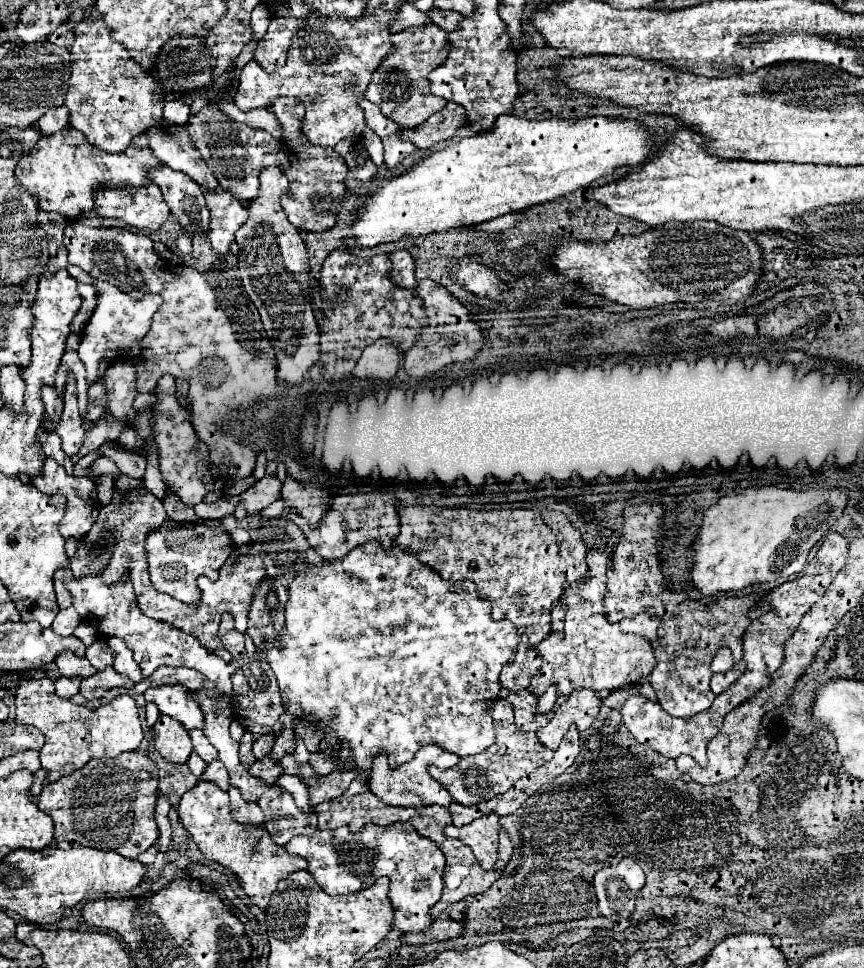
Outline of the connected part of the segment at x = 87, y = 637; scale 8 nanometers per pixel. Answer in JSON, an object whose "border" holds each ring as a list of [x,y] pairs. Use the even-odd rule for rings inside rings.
{"border":[[[81,622],[81,624],[75,628],[73,634],[75,634],[79,640],[83,640],[85,646],[89,646],[89,644],[93,644],[93,640],[97,638],[97,628],[93,628],[93,624],[89,624],[89,622]]]}

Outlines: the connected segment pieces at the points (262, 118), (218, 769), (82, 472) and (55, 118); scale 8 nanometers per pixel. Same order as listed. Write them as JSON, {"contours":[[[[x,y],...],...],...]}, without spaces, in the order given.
{"contours":[[[[229,98],[229,104],[223,104],[223,110],[225,114],[229,114],[233,120],[237,122],[245,122],[245,124],[251,124],[255,128],[263,128],[267,130],[271,136],[275,136],[277,140],[285,140],[285,128],[279,124],[279,120],[273,116],[273,112],[269,112],[267,108],[265,110],[255,110],[255,112],[241,112],[235,108],[235,102],[233,98]]],[[[215,760],[213,764],[207,766],[207,770],[205,770],[205,774],[201,776],[201,780],[211,780],[213,784],[217,784],[217,786],[219,786],[221,790],[225,790],[225,792],[227,792],[227,788],[231,786],[229,776],[227,776],[227,770],[225,770],[225,766],[223,766],[219,760]]],[[[91,452],[91,454],[87,454],[87,456],[83,456],[77,464],[75,464],[75,476],[89,476],[89,472],[87,472],[87,468],[91,466],[91,462],[97,458],[99,454],[97,452]]],[[[65,106],[53,108],[45,116],[41,116],[41,120],[37,120],[37,124],[39,124],[39,130],[43,136],[55,134],[69,124],[69,110]]]]}

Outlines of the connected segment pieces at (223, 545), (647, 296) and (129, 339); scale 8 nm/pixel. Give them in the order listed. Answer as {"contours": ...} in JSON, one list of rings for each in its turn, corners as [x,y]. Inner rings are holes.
{"contours":[[[[165,520],[165,524],[161,526],[161,528],[157,528],[157,530],[151,530],[149,534],[147,534],[147,546],[145,546],[145,550],[149,552],[149,574],[151,574],[151,584],[153,584],[153,588],[157,590],[157,592],[165,592],[165,594],[169,594],[169,596],[173,596],[173,598],[177,598],[177,600],[181,600],[181,602],[199,602],[199,590],[197,590],[197,584],[195,584],[195,580],[203,574],[203,576],[209,576],[211,580],[217,580],[217,576],[219,576],[219,568],[223,566],[223,562],[227,560],[227,556],[231,554],[231,550],[233,550],[233,542],[231,542],[231,536],[229,536],[229,532],[219,524],[219,522],[213,522],[213,526],[209,526],[205,520],[201,520],[201,522],[197,522],[195,526],[187,526],[187,524],[177,524],[177,522],[171,522],[171,520]],[[181,532],[193,532],[193,536],[185,536],[185,552],[179,552],[179,542],[177,542],[177,536],[181,534]]],[[[669,222],[655,226],[637,236],[615,236],[609,242],[569,242],[561,244],[553,256],[553,268],[565,276],[565,282],[581,282],[595,294],[607,296],[613,302],[629,308],[651,308],[667,302],[703,302],[721,292],[729,300],[739,300],[753,292],[753,284],[761,274],[763,252],[755,240],[741,230],[731,230],[717,222]]],[[[93,278],[93,286],[97,288],[97,306],[95,306],[89,322],[85,324],[81,346],[79,346],[81,360],[87,364],[87,382],[89,382],[89,386],[97,380],[95,368],[103,360],[113,362],[121,356],[125,358],[131,352],[133,344],[143,340],[143,336],[149,330],[151,316],[157,312],[157,308],[163,302],[163,298],[159,294],[145,294],[143,298],[133,298],[127,292],[121,292],[119,288],[115,288],[113,284],[101,282],[97,278]]]]}

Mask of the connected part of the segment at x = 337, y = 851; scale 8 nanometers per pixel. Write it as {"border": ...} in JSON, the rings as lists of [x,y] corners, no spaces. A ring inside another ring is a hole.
{"border":[[[365,824],[359,832],[351,832],[347,826],[341,826],[337,830],[315,830],[313,836],[293,836],[285,846],[289,854],[303,856],[309,862],[309,872],[315,878],[315,882],[331,896],[337,894],[353,894],[367,886],[371,886],[379,876],[391,878],[391,904],[395,910],[395,926],[401,932],[423,932],[431,926],[431,908],[437,904],[443,888],[443,868],[445,868],[445,856],[437,848],[437,844],[429,838],[423,838],[417,834],[417,830],[411,824],[393,824],[387,828],[381,828],[379,824]]]}

